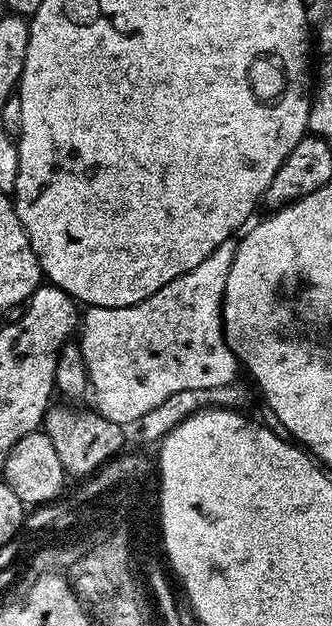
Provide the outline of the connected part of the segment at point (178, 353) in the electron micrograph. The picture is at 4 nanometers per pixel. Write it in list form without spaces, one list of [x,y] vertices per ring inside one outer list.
[[[234,240],[221,243],[221,247],[217,247],[217,251],[213,251],[213,255],[209,255],[209,259],[205,259],[205,263],[197,263],[197,267],[193,267],[193,271],[189,271],[185,275],[181,275],[177,279],[173,279],[173,283],[165,283],[165,287],[161,287],[161,291],[157,291],[153,295],[149,295],[149,299],[145,299],[141,303],[133,303],[129,307],[87,307],[81,313],[81,333],[83,329],[83,341],[81,340],[81,348],[83,350],[83,358],[85,359],[85,367],[89,375],[89,389],[93,394],[95,393],[94,408],[100,413],[107,421],[112,421],[124,427],[134,426],[142,417],[149,411],[153,411],[153,407],[161,407],[161,403],[165,403],[165,399],[169,399],[169,395],[177,395],[177,391],[189,391],[190,389],[214,389],[217,385],[228,384],[232,380],[231,377],[235,372],[241,369],[238,359],[233,355],[233,351],[229,347],[227,338],[223,335],[223,296],[225,295],[225,283],[229,283],[229,267],[233,267],[233,255],[235,254],[236,242]]]

